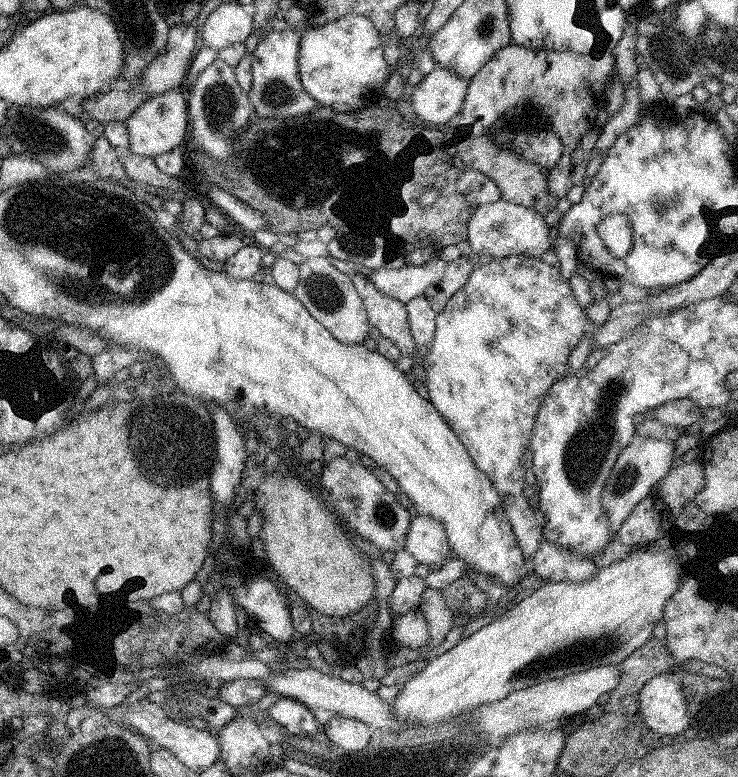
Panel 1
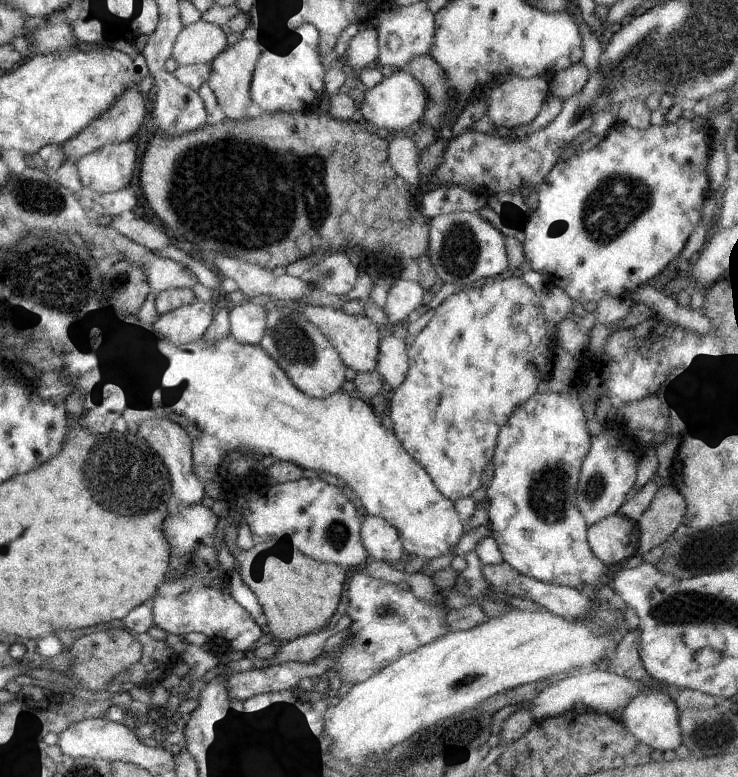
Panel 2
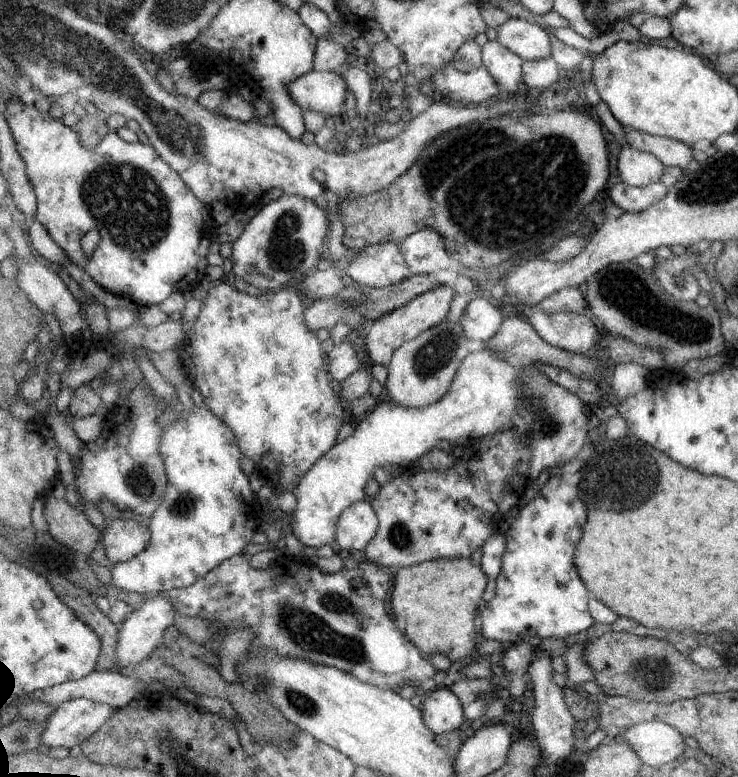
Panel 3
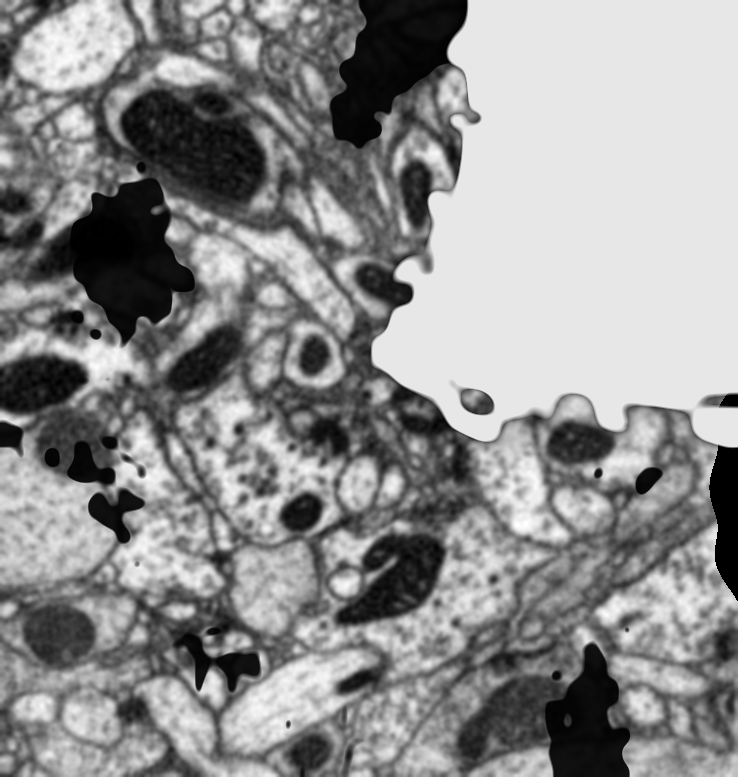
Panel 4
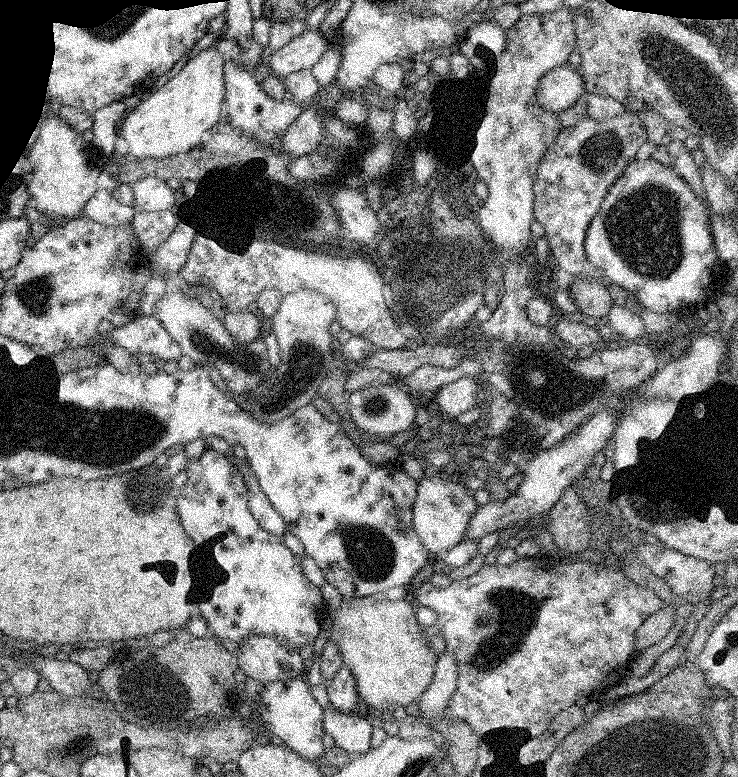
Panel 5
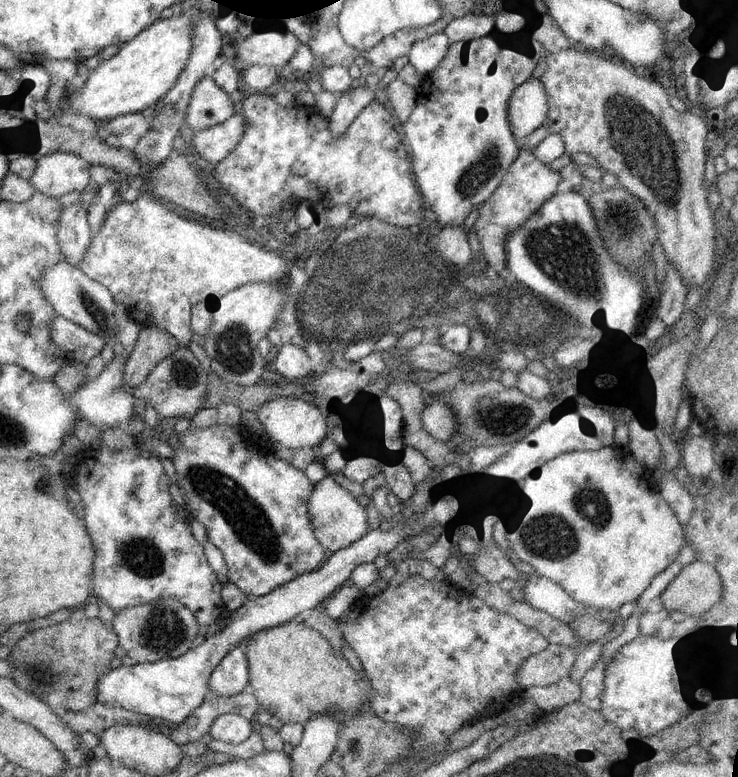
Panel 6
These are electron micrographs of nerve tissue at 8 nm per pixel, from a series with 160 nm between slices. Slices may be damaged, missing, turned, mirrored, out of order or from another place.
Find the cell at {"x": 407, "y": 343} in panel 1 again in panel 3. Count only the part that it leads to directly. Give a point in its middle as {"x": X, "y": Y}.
{"x": 383, "y": 338}

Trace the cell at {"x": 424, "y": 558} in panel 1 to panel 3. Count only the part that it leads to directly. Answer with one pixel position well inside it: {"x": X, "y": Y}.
{"x": 355, "y": 527}

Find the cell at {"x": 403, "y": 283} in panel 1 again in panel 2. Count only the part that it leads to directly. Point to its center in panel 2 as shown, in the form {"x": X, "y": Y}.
{"x": 404, "y": 296}

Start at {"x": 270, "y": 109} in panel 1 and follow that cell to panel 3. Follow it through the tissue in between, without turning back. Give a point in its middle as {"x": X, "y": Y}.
{"x": 507, "y": 68}

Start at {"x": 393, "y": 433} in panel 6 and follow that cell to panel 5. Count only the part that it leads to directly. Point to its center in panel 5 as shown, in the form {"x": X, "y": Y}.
{"x": 453, "y": 399}

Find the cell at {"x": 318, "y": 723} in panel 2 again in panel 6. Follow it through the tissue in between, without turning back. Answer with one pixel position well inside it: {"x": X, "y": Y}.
{"x": 231, "y": 728}

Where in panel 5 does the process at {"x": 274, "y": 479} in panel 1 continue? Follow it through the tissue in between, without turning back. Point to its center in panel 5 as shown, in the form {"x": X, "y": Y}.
{"x": 391, "y": 664}

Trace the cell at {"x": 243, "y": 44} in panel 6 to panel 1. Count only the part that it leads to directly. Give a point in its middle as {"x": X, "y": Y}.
{"x": 231, "y": 23}

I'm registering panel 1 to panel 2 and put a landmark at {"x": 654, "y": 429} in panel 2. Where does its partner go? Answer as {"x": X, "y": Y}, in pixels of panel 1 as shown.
{"x": 691, "y": 419}

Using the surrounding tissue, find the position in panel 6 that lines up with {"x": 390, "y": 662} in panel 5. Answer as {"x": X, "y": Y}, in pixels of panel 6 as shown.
{"x": 279, "y": 667}

